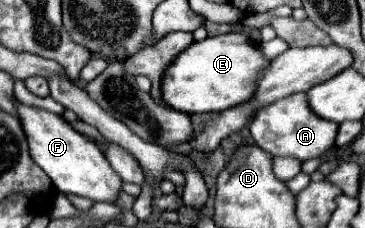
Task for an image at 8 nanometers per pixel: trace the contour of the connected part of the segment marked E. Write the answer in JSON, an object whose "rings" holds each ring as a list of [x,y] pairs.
{"rings":[[[244,32],[220,34],[204,38],[186,48],[168,68],[162,80],[162,98],[174,110],[186,114],[222,112],[236,104],[246,104],[256,94],[260,72],[270,64],[260,46],[256,46]]]}

